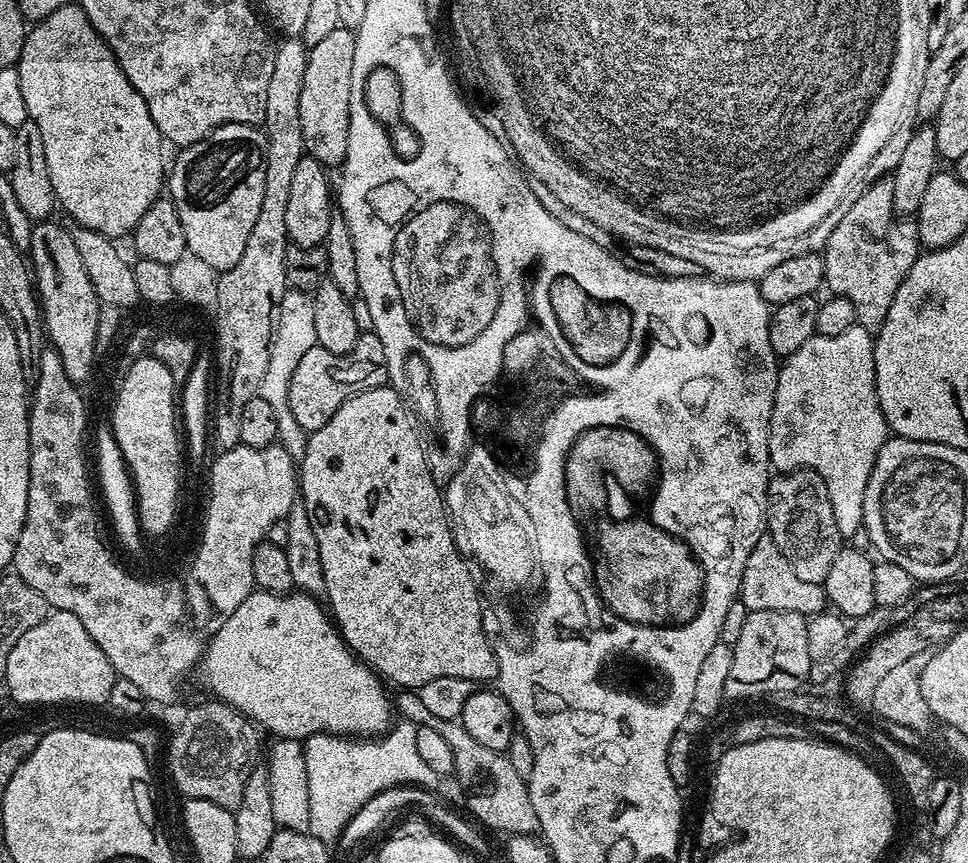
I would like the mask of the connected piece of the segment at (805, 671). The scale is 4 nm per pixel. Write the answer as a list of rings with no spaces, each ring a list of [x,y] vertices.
[[[758,610],[757,612],[749,612],[746,622],[742,626],[742,635],[738,637],[738,642],[732,645],[732,653],[734,654],[734,663],[730,666],[730,674],[726,678],[725,697],[729,701],[732,700],[748,700],[751,696],[772,696],[783,694],[785,692],[795,692],[803,689],[808,683],[808,675],[810,674],[811,658],[810,646],[806,646],[806,626],[807,619],[802,614],[794,614],[790,610]]]

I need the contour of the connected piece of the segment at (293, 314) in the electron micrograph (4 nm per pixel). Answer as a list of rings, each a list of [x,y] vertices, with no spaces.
[[[288,289],[280,303],[277,318],[274,322],[272,342],[270,348],[270,363],[266,366],[265,377],[257,395],[265,399],[277,416],[278,436],[277,441],[287,450],[292,459],[299,460],[304,456],[307,444],[307,433],[299,426],[298,420],[289,406],[290,377],[298,366],[299,359],[306,351],[317,347],[315,333],[314,306],[312,296],[307,292]]]

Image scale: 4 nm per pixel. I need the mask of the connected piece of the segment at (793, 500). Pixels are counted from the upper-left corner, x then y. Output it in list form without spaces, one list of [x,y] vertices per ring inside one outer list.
[[[807,466],[797,467],[773,475],[768,481],[767,535],[786,554],[786,562],[794,566],[798,578],[823,585],[826,570],[842,547],[838,522],[834,522],[834,510],[830,506],[824,479]]]

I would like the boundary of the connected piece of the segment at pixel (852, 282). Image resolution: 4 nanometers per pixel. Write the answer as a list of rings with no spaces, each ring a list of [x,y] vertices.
[[[887,179],[869,183],[856,196],[854,206],[842,214],[842,222],[824,241],[824,283],[834,296],[850,298],[854,305],[856,323],[873,334],[879,332],[886,314],[890,314],[890,302],[898,294],[898,286],[910,274],[922,245],[916,225],[911,219],[898,218],[894,210],[894,190]]]

